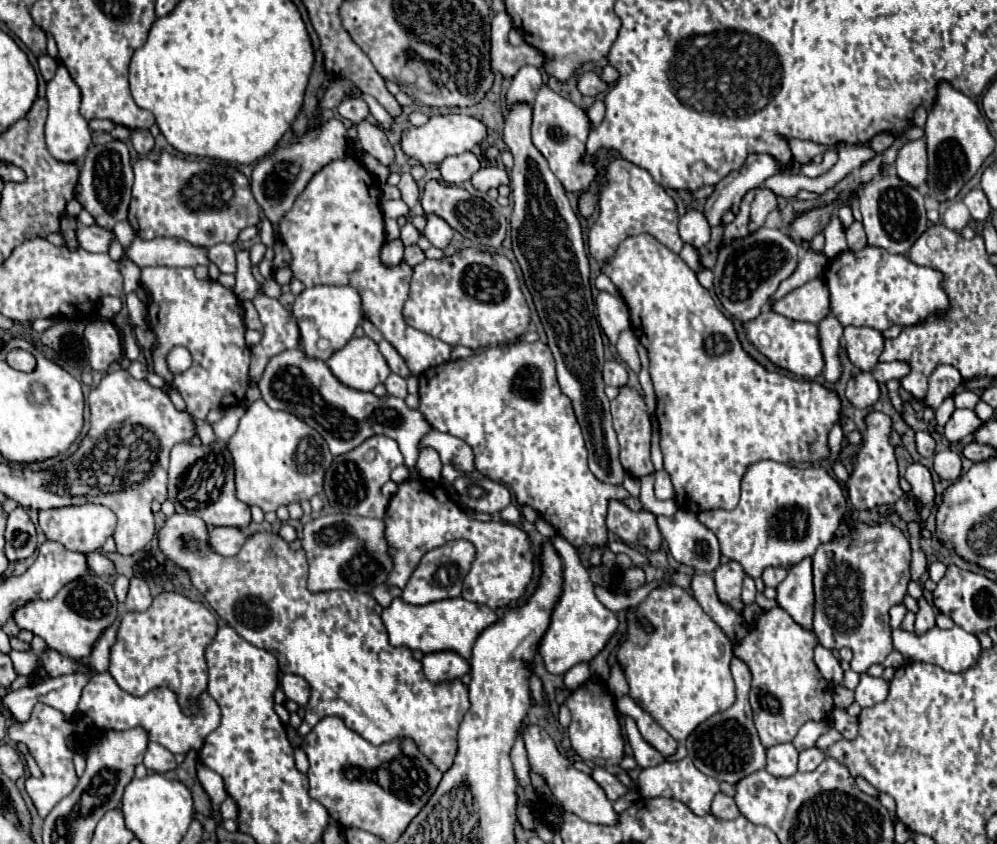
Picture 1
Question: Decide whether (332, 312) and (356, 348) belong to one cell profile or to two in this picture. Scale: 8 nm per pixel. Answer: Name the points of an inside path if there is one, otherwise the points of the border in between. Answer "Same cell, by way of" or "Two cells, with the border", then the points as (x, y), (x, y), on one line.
Two cells, with the border (326, 361), (336, 350), (340, 350), (342, 346), (345, 346), (348, 340), (355, 337)

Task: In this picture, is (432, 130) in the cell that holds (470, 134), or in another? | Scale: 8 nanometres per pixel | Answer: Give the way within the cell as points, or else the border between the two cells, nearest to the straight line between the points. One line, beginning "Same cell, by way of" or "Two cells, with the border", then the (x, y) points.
Same cell, by way of (449, 134)

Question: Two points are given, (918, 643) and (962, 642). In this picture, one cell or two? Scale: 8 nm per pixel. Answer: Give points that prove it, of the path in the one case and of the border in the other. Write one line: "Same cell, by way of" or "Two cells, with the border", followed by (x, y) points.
Same cell, by way of (924, 653), (941, 643), (953, 647)

